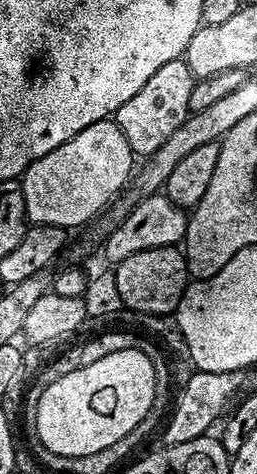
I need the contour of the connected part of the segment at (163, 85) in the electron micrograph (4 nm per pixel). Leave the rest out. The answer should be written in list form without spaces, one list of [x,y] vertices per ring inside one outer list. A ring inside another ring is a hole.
[[[183,58],[169,60],[162,68],[157,68],[145,88],[133,96],[133,100],[125,100],[121,108],[113,116],[121,132],[125,132],[125,140],[129,140],[131,153],[136,156],[150,156],[156,154],[163,147],[165,140],[185,124],[187,115],[191,113],[189,98],[193,96],[193,88],[197,79],[195,73],[187,67]],[[143,154],[143,155],[142,155]]]

